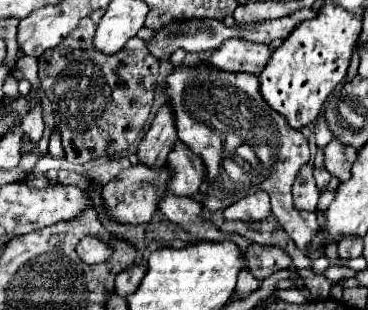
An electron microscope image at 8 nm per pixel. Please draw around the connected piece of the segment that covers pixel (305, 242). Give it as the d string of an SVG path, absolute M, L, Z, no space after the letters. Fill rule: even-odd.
M188 53L182 69L166 77L166 85L176 115L178 139L204 159L210 183L214 185L208 187L204 207L222 211L226 205L262 189L272 199L272 215L280 221L298 249L310 259L324 257L326 247L310 249L320 233L316 213L298 213L292 203L294 177L310 161L308 141L300 131L288 125L286 117L278 111L274 113L264 101L258 77L252 73L218 71L204 61L204 55L198 57L198 53ZM232 133L242 141L238 147L232 147Z

